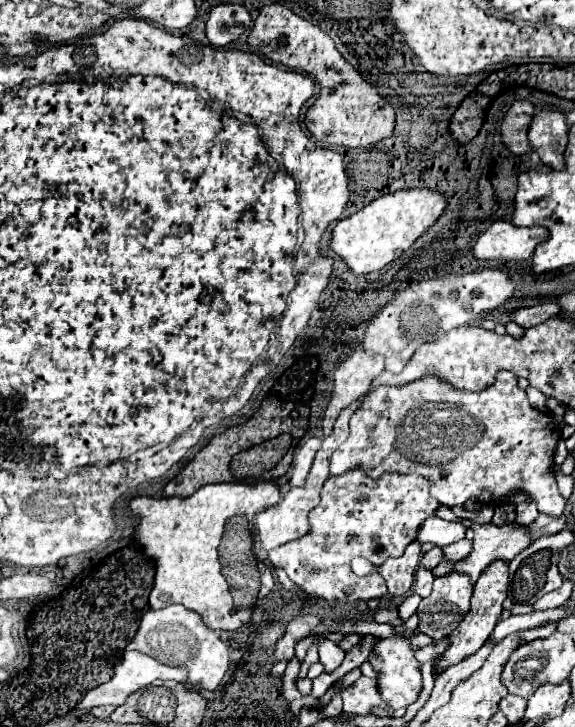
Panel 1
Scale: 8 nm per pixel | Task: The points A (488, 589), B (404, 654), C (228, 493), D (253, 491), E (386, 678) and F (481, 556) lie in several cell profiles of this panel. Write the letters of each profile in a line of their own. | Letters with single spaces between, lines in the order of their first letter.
A
B E
C D
F

